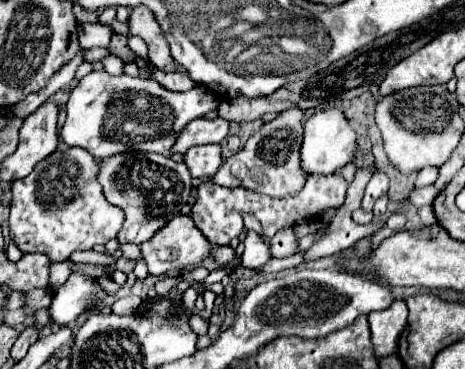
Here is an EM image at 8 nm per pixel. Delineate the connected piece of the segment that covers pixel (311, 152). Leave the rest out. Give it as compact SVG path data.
M337 108L315 112L305 122L305 134L301 144L301 168L305 174L337 174L343 166L349 162L361 162L365 158L365 152L357 144L357 134L349 126L345 114Z

